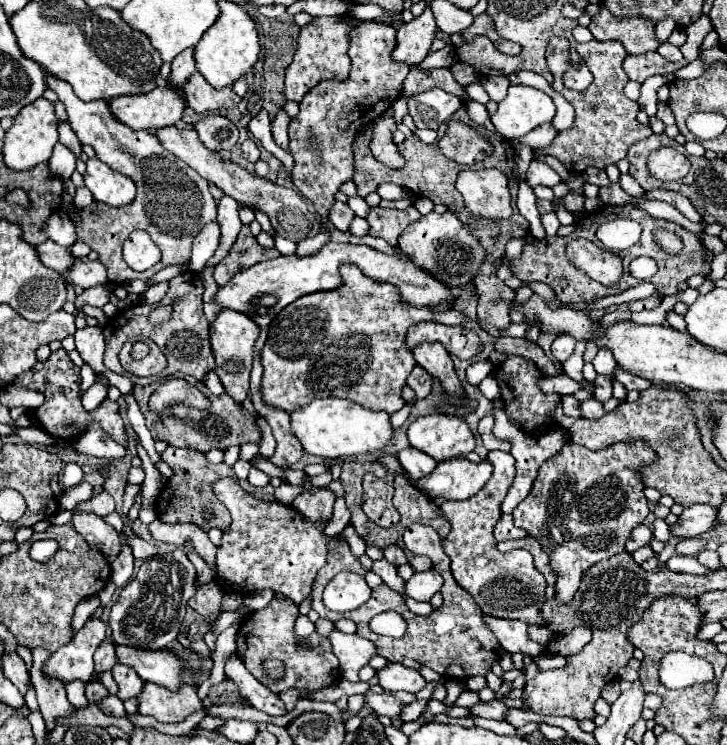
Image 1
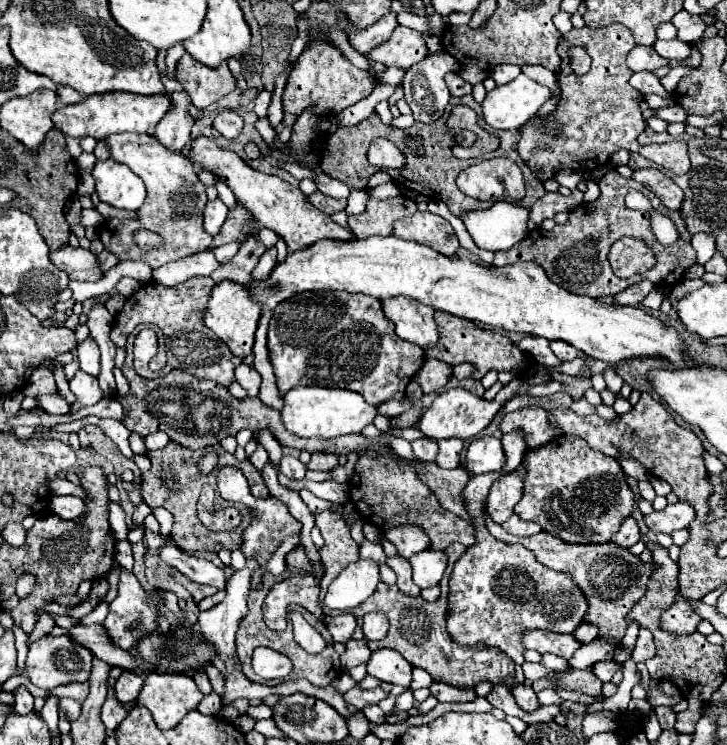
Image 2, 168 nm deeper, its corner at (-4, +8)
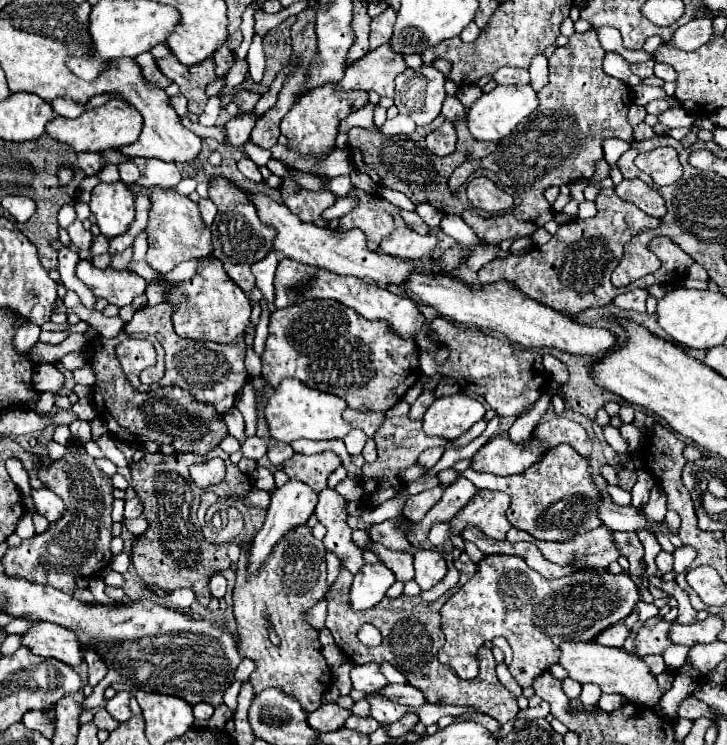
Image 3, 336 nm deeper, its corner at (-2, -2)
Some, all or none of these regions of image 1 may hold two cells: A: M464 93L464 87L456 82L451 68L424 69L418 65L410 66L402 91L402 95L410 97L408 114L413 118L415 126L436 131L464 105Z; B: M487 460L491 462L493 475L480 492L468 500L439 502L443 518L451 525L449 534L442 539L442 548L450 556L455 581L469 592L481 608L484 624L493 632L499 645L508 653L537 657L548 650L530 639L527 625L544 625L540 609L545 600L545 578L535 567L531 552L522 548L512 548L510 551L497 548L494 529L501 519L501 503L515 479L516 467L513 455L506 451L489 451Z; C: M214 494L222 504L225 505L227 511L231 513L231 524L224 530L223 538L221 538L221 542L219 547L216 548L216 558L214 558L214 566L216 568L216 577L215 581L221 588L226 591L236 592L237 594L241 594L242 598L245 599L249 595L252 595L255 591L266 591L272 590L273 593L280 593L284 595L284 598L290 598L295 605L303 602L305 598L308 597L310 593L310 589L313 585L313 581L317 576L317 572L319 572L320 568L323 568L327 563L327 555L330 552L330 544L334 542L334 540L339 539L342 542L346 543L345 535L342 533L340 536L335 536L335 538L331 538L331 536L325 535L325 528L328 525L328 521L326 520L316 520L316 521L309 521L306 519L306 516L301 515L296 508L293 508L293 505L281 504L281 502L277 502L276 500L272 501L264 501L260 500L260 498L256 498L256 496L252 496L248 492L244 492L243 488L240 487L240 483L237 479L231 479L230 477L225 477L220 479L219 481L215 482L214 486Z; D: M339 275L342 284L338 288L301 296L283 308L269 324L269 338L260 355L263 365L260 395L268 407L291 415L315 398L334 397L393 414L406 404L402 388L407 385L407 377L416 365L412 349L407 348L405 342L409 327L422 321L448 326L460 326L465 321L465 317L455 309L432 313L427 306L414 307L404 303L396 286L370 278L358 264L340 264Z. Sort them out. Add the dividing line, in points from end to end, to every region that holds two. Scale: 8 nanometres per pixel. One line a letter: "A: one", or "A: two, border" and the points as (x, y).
A: two, border (409, 96), (432, 87), (438, 87), (454, 93), (463, 99)
B: two, border (484, 614), (518, 619), (528, 623)
C: one
D: one

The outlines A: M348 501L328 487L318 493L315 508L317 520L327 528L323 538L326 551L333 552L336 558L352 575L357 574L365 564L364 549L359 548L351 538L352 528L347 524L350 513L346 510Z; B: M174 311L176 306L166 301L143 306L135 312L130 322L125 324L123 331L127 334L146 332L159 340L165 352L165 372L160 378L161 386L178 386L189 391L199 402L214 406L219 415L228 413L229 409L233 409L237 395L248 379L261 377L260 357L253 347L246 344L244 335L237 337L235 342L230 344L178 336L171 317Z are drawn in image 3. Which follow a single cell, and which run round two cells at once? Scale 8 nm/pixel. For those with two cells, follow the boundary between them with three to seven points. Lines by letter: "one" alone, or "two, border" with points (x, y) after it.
A: one
B: two, border (247, 345), (244, 348), (243, 365), (250, 377)

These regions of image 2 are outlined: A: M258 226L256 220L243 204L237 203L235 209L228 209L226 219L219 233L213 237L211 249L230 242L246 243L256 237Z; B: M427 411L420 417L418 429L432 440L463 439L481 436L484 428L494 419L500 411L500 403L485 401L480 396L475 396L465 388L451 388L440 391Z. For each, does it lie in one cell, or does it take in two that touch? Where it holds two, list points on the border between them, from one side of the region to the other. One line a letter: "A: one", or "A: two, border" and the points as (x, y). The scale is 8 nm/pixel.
A: one
B: one

